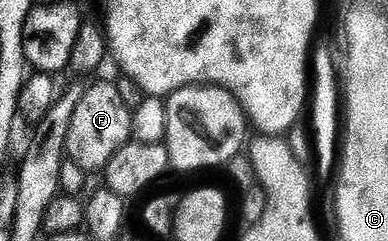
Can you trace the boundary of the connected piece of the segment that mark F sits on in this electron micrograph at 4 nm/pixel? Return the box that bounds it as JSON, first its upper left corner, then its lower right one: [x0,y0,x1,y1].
[66,82,132,172]

